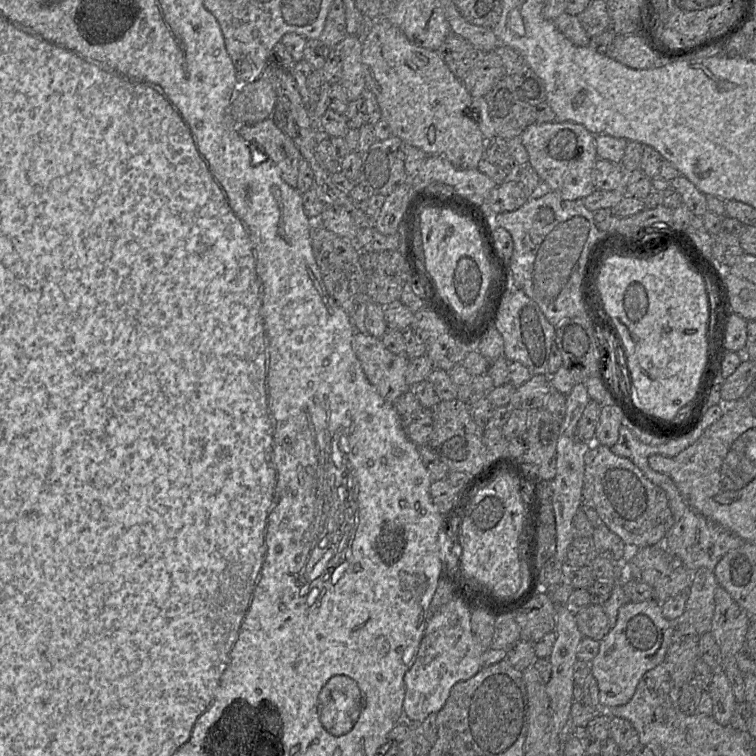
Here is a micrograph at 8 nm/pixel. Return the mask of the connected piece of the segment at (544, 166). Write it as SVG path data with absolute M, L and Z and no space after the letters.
M574 122L533 123L520 135L529 164L539 177L563 199L574 201L584 199L596 189L594 167L598 159L595 135L584 126Z

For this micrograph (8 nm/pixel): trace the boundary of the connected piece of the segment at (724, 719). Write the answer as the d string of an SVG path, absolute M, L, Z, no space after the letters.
M713 670L711 683L706 690L713 701L713 718L722 726L730 725L736 700L725 672Z

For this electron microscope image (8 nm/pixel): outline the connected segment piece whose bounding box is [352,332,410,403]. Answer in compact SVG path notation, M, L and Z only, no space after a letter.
M355 332L352 348L367 380L386 401L393 403L409 390L405 380L406 355L391 353L380 339L361 332Z

